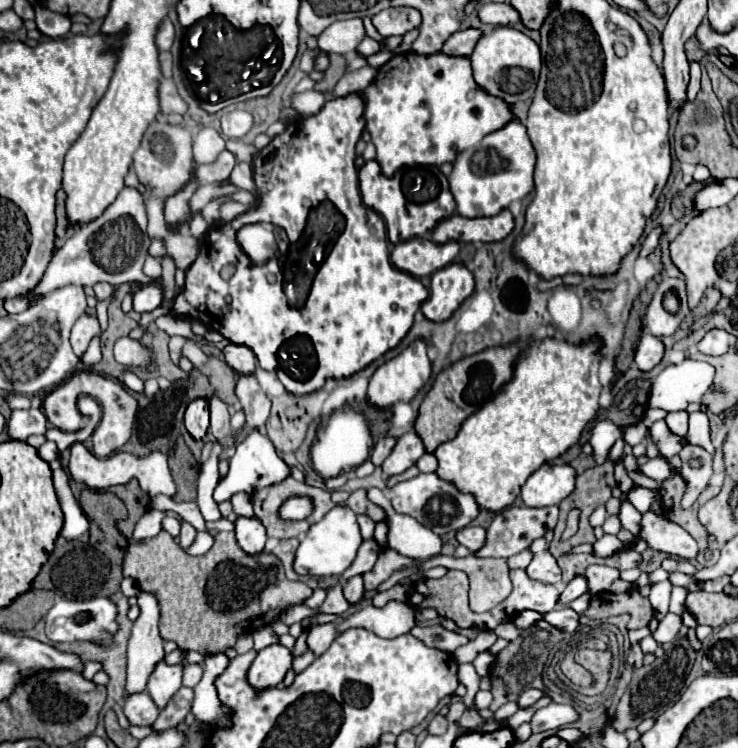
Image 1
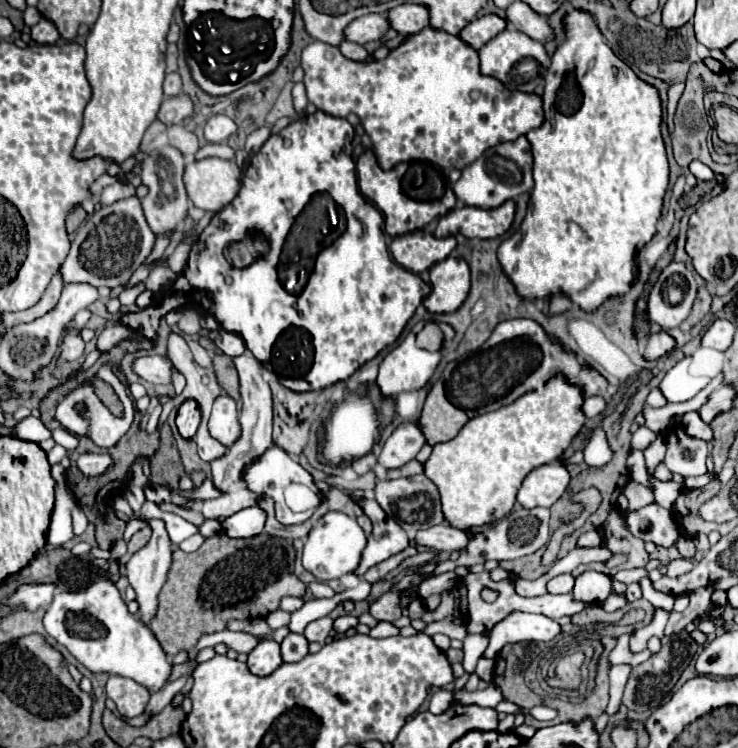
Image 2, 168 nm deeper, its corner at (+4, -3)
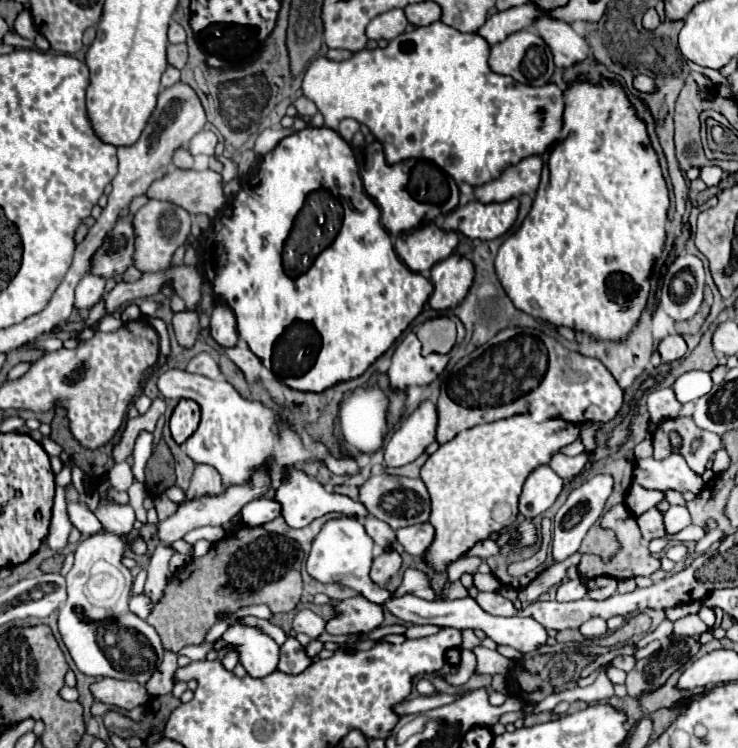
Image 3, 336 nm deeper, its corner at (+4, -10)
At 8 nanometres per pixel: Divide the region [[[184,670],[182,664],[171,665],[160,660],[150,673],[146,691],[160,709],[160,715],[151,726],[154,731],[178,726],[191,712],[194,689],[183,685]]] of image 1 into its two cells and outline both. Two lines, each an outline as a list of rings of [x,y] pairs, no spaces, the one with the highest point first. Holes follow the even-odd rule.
[[[164,660],[158,661],[146,684],[146,691],[156,703],[156,707],[164,708],[170,698],[183,686],[184,670],[182,664],[171,665]]]
[[[185,685],[181,686],[166,703],[166,706],[160,709],[160,715],[151,727],[154,731],[161,731],[178,726],[185,720],[186,715],[191,712],[193,700],[194,689]]]

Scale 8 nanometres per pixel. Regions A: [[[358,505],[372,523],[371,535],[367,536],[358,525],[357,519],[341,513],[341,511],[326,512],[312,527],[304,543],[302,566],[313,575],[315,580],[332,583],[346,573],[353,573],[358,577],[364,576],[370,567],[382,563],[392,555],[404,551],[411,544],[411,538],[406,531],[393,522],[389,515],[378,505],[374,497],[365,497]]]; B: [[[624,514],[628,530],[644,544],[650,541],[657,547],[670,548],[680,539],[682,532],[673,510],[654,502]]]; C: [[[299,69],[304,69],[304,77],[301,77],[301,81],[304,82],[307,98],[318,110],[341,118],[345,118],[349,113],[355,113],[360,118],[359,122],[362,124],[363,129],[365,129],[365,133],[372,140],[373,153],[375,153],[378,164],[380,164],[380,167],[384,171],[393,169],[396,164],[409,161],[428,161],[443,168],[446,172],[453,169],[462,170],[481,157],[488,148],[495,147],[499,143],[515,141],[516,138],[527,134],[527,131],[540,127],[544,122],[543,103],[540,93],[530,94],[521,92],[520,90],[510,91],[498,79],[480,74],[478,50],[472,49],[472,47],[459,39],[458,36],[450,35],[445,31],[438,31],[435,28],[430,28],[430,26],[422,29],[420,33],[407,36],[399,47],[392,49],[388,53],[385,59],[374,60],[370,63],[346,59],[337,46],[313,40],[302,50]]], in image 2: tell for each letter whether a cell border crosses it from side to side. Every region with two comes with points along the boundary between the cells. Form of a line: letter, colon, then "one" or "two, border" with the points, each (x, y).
A: two, border (367, 536), (365, 546), (362, 549), (359, 562), (354, 571)
B: one
C: one

